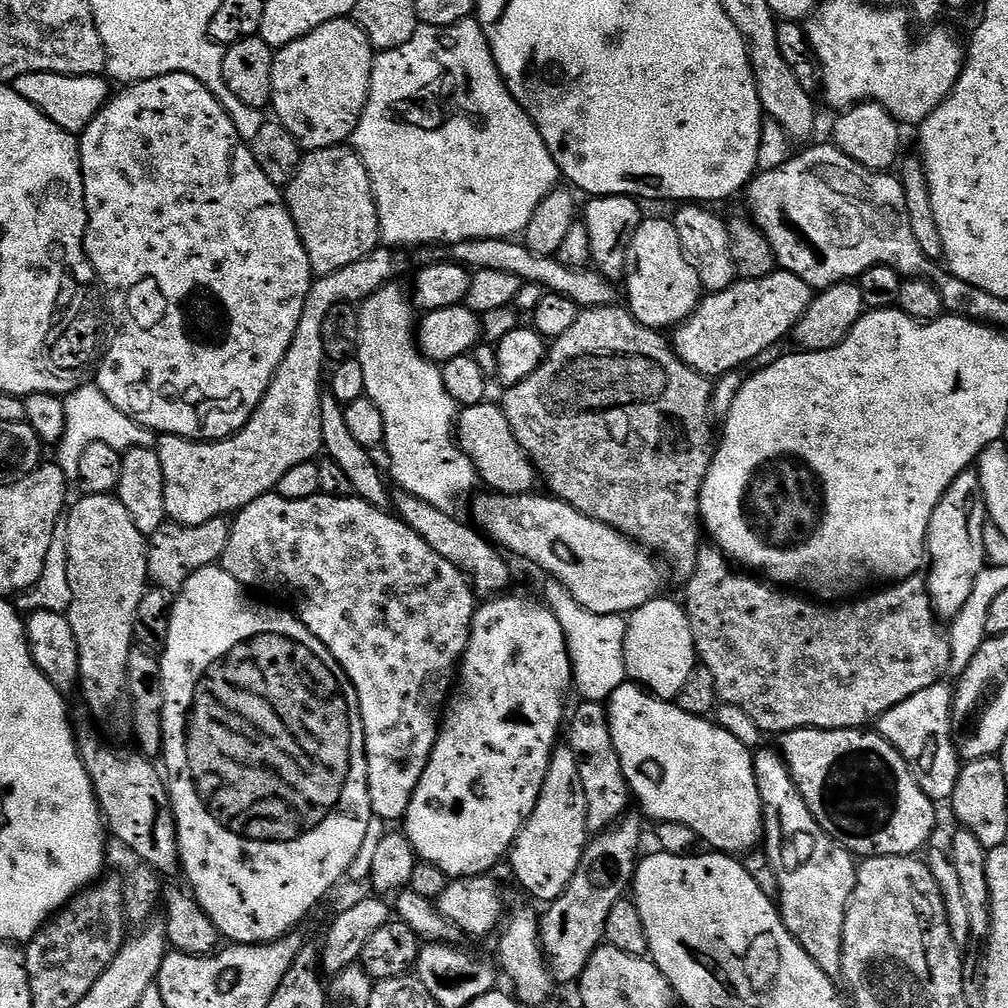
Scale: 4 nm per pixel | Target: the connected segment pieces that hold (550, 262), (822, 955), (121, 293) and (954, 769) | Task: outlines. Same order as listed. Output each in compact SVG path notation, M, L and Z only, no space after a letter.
M482 238L481 240L463 240L451 245L451 259L469 270L502 270L502 274L517 276L525 284L536 283L545 293L557 292L573 300L582 310L586 308L611 308L617 303L617 285L600 272L587 268L562 266L555 256L534 254L523 242L516 238Z
M764 748L760 753L757 751L752 765L756 771L758 794L764 804L762 848L768 855L780 887L780 917L784 919L786 930L790 930L806 954L818 962L827 976L836 978L843 969L844 923L848 904L856 893L858 864L853 853L822 830L796 788L783 755L772 748Z
M175 72L169 76L159 76L153 80L147 80L141 84L127 85L123 90L120 90L117 96L115 93L108 103L104 105L104 109L92 119L90 126L86 126L84 131L79 133L78 143L80 146L80 169L84 175L84 201L86 202L86 214L88 215L88 225L84 231L84 252L94 266L99 283L102 285L107 299L108 296L112 299L112 312L116 315L117 326L120 327L116 332L116 337L110 340L110 347L105 351L100 367L96 369L94 377L96 387L102 390L102 394L106 394L106 398L110 398L110 402L114 402L114 406L118 406L118 410L122 410L122 414L134 418L134 422L151 428L157 434L184 436L187 440L207 440L209 442L226 440L230 436L235 436L237 432L241 432L248 425L248 419L252 417L254 410L262 402L264 395L268 393L270 382L274 378L274 374L278 370L278 366L298 330L298 322L302 318L302 310L306 306L306 298L312 289L314 273L310 266L310 258L306 254L306 246L294 226L294 218L288 209L285 193L274 182L270 182L270 178L266 178L262 166L258 166L251 147L238 134L236 123L233 122L232 116L223 103L217 100L215 94L202 81L187 72Z
M941 682L926 690L918 690L918 694L906 698L906 702L898 702L898 706L886 710L878 721L880 735L897 748L909 765L914 766L916 781L933 802L951 801L962 767L952 727L953 697L953 685Z

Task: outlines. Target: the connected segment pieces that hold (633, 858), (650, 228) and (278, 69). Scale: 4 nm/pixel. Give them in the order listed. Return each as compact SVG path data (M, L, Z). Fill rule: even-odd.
M625 814L605 828L603 832L589 839L584 857L570 878L570 886L547 905L548 913L543 913L540 921L540 940L544 943L544 959L552 971L557 985L579 981L586 970L590 958L597 948L605 943L606 918L618 901L625 899L636 875L636 866L641 859L639 815Z
M646 218L642 221L630 242L624 274L628 284L626 307L638 323L648 328L675 329L692 315L701 302L702 289L696 267L682 250L678 230L671 219Z
M352 18L326 22L318 26L318 30L290 42L273 55L270 108L276 111L275 119L290 130L301 149L335 148L351 141L370 94L373 59L374 49L370 38Z

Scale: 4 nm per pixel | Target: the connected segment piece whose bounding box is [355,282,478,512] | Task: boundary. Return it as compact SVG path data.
M396 282L385 284L359 305L360 347L356 349L355 359L360 361L362 374L366 377L364 395L382 410L382 422L386 422L382 448L388 451L395 487L430 502L430 506L438 506L438 510L452 512L455 504L478 484L478 473L456 439L458 405L446 390L443 371L420 351L418 316L409 293L405 289L403 292L398 285Z

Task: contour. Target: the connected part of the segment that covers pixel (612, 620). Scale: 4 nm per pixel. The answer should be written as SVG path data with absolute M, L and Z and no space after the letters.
M579 614L580 616L560 616L560 624L564 633L568 636L568 653L572 659L572 679L575 691L581 692L584 700L599 700L606 702L628 680L626 670L626 658L624 657L624 643L626 642L626 630L628 629L624 616L594 616L591 614Z

